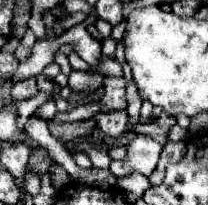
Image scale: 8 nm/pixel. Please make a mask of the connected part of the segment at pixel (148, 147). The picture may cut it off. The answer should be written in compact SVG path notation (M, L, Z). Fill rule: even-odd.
M136 135L128 145L126 157L122 161L112 161L110 171L116 177L126 177L132 173L142 173L148 177L156 169L160 151L162 145L156 139L148 135Z

